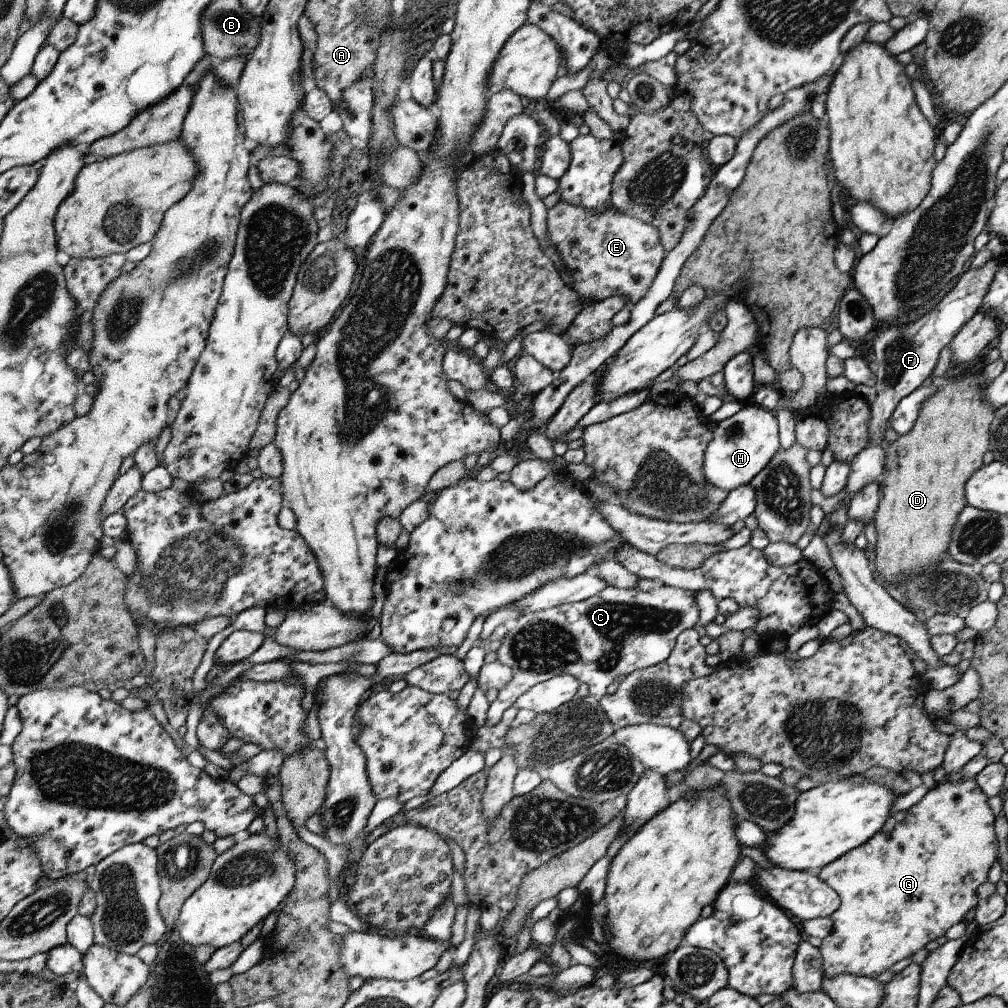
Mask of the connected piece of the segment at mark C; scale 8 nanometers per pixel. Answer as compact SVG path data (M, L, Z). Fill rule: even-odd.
M654 579L653 588L646 592L606 585L606 588L586 600L520 615L510 625L509 631L501 640L500 648L495 651L497 661L510 667L513 675L507 686L499 690L496 700L489 704L485 725L498 724L503 717L503 712L514 706L518 698L527 690L564 673L573 676L580 683L586 682L589 686L589 694L601 699L610 684L616 684L620 678L624 678L633 670L643 669L666 660L676 644L678 635L692 629L698 622L698 618L699 608L695 592L665 585L658 579Z

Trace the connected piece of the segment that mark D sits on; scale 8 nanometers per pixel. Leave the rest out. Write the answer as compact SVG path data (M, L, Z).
M968 371L962 376L954 377L951 382L944 384L943 386L936 387L933 395L926 398L925 402L920 407L918 418L915 420L914 426L910 429L910 432L900 435L894 442L889 443L888 449L885 451L885 472L882 476L883 483L881 484L881 499L874 517L874 524L877 534L876 544L876 569L880 573L881 577L884 577L889 583L899 587L899 578L905 579L906 575L909 575L912 571L921 571L928 565L932 566L939 563L943 558L942 552L947 552L947 544L950 542L951 532L958 518L960 511L967 505L965 499L965 484L968 478L972 476L973 472L976 472L982 466L982 457L984 453L989 450L989 432L990 425L994 420L995 408L994 405L985 401L985 392L983 389L986 386L982 375L976 371Z

